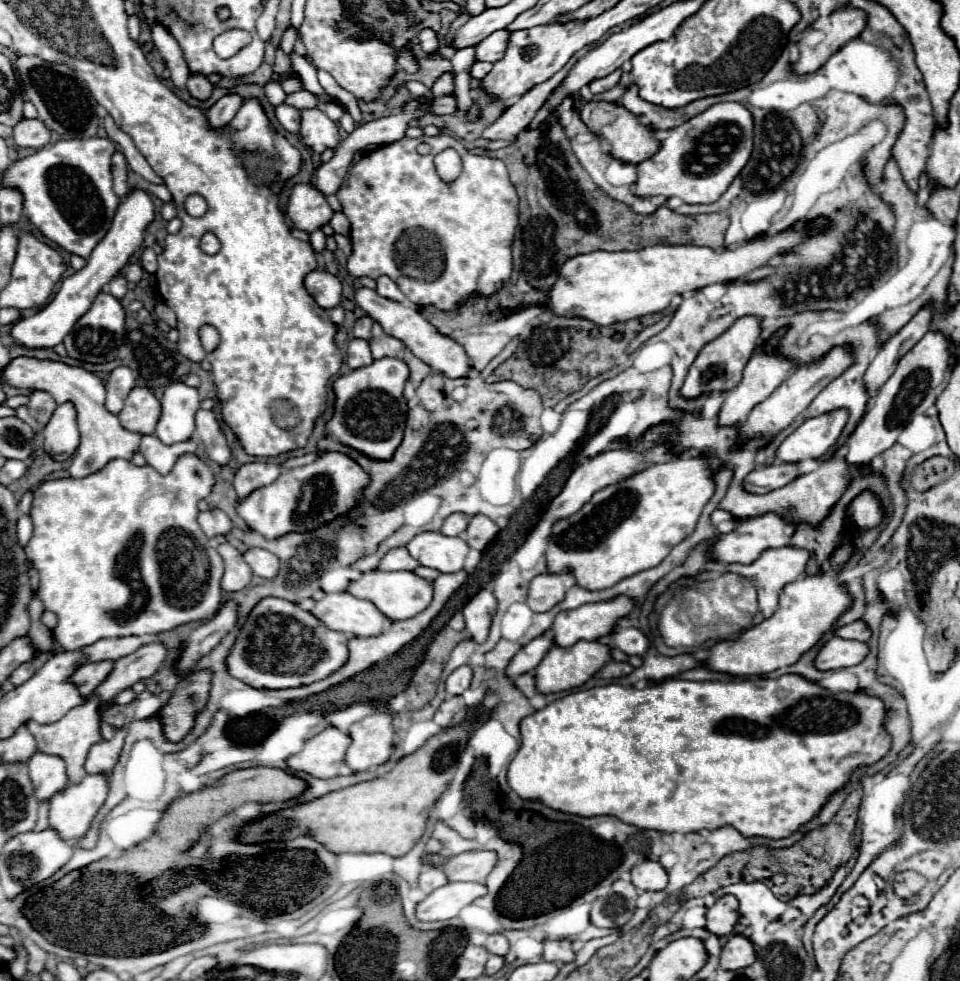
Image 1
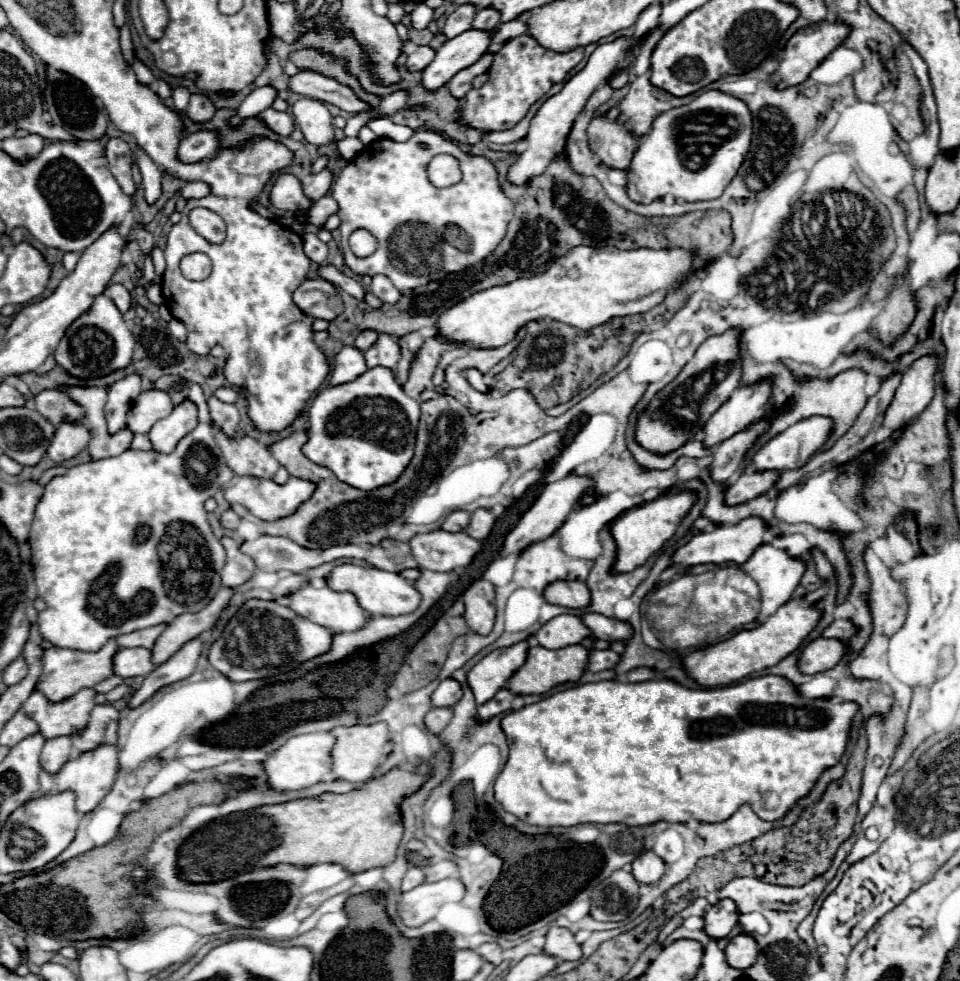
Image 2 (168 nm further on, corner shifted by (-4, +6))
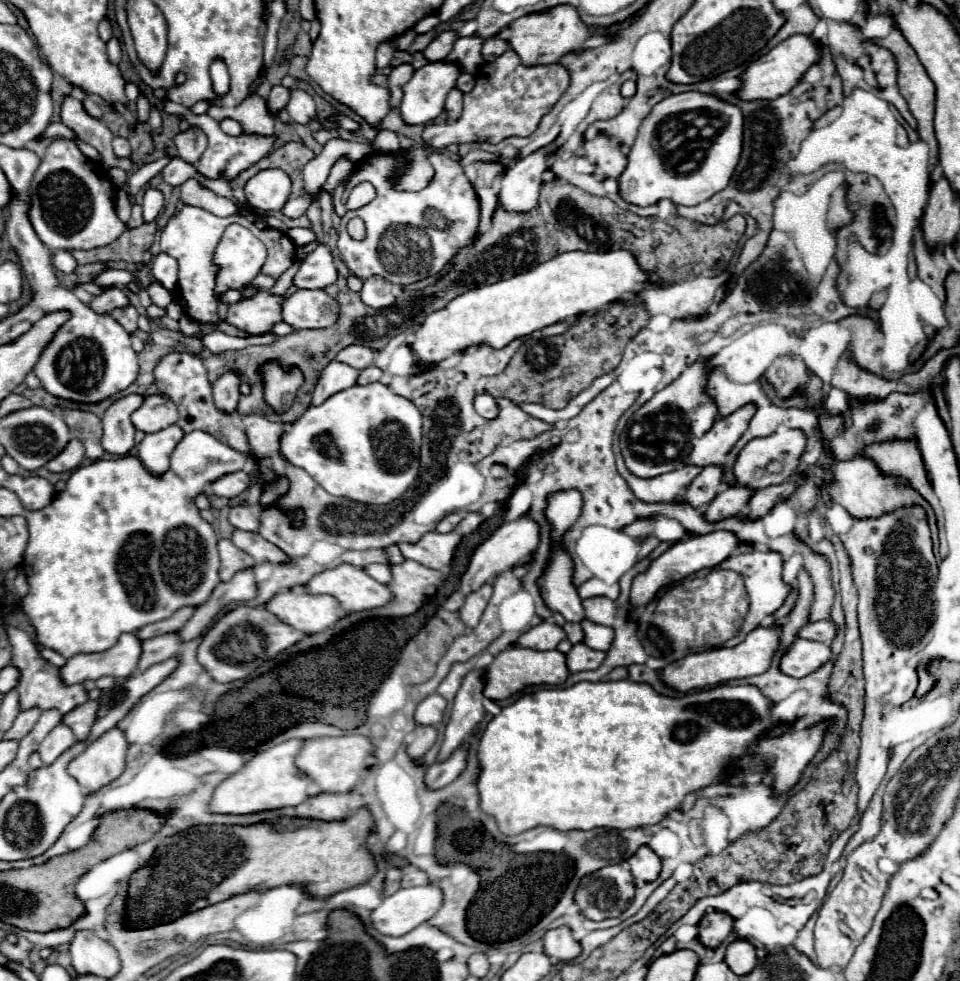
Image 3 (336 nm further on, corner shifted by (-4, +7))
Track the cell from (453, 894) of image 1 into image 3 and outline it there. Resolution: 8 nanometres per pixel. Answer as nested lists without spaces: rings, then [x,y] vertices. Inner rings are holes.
[[[422,885],[398,889],[394,895],[382,899],[382,903],[370,913],[372,927],[388,937],[398,937],[414,927],[426,923],[444,901],[440,887]]]

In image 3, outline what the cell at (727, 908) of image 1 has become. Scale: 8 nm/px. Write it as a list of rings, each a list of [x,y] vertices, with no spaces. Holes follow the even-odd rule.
[[[720,911],[706,913],[698,923],[698,941],[708,949],[716,949],[730,935],[732,923],[734,919],[726,913]]]

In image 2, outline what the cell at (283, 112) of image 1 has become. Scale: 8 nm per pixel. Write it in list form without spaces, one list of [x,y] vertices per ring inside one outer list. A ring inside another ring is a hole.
[[[266,108],[264,112],[258,114],[258,118],[262,118],[276,134],[290,136],[294,130],[294,118],[288,112],[278,112],[274,108]]]

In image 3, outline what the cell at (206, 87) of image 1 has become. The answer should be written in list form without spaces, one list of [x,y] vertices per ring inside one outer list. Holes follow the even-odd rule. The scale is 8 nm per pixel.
[[[190,127],[186,133],[178,133],[176,137],[176,149],[178,149],[178,157],[186,163],[196,163],[200,159],[200,155],[206,149],[206,135],[200,129]]]

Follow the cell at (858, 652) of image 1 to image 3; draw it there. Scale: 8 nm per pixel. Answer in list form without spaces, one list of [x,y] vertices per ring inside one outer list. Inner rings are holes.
[[[794,639],[788,651],[780,659],[780,671],[790,677],[804,677],[830,659],[830,647],[826,643],[812,643],[808,639]]]

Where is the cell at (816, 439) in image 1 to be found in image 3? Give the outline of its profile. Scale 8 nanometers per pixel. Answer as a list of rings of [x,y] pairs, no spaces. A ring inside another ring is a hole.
[[[778,427],[778,431],[774,431],[768,437],[760,437],[760,439],[752,439],[738,455],[736,463],[734,463],[734,477],[736,483],[742,487],[750,487],[752,491],[770,487],[770,485],[780,485],[784,481],[788,481],[790,477],[794,477],[798,473],[798,463],[800,463],[800,455],[806,447],[806,439],[804,433],[798,429],[788,429],[788,427]]]

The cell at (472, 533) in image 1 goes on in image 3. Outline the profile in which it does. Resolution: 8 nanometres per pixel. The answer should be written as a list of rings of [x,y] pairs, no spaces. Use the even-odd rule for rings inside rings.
[[[466,513],[466,517],[456,525],[454,531],[464,537],[464,535],[470,535],[480,523],[482,523],[482,515],[480,513]]]

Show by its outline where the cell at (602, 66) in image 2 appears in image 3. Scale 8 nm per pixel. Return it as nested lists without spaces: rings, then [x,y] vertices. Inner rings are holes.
[[[542,147],[528,157],[516,161],[516,165],[502,177],[498,201],[504,211],[528,213],[538,205],[542,175],[548,169],[546,161],[548,155]]]

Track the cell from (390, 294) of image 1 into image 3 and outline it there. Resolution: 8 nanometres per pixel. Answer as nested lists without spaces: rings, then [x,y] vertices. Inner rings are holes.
[[[370,277],[364,281],[364,287],[360,289],[360,299],[364,305],[368,305],[372,309],[392,307],[392,303],[394,303],[392,283],[388,283],[382,277]]]

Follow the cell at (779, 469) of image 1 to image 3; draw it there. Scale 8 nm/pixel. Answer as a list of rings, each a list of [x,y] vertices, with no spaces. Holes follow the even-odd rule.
[[[726,487],[720,495],[716,495],[712,499],[712,503],[708,503],[706,511],[704,511],[704,519],[708,523],[718,523],[722,519],[728,517],[736,517],[744,511],[744,507],[748,505],[752,491],[748,487]]]

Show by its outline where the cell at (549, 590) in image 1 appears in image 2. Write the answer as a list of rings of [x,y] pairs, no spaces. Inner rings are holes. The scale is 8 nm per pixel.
[[[556,580],[546,586],[544,600],[568,608],[582,608],[588,604],[588,588],[578,580]]]

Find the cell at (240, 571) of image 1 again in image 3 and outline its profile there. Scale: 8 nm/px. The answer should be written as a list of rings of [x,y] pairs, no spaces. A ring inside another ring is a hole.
[[[220,539],[218,541],[218,555],[220,555],[220,579],[228,581],[232,579],[234,573],[242,571],[244,567],[254,567],[254,559],[234,547],[230,539]]]

